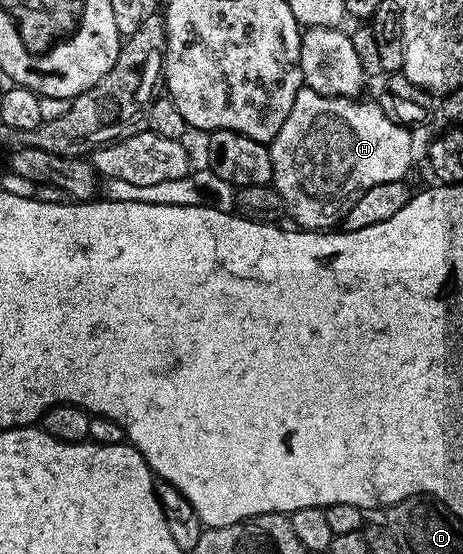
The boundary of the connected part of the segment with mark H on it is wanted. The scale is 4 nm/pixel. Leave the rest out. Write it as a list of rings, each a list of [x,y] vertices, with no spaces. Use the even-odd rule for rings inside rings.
[[[302,87],[298,91],[298,95],[294,99],[294,107],[290,107],[290,115],[286,115],[286,123],[282,123],[282,131],[278,131],[278,135],[270,143],[272,151],[272,180],[271,184],[275,185],[278,195],[282,199],[287,216],[293,217],[297,221],[295,224],[304,231],[328,231],[333,227],[339,226],[343,222],[345,215],[350,211],[350,207],[354,207],[354,203],[358,203],[358,199],[362,199],[362,195],[366,195],[366,191],[370,191],[370,187],[377,186],[378,183],[390,183],[391,181],[405,180],[409,175],[408,168],[412,165],[412,137],[405,126],[394,123],[394,119],[390,119],[382,111],[380,104],[375,99],[357,99],[354,97],[327,97],[313,89]]]

